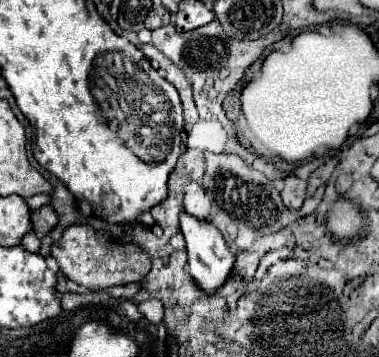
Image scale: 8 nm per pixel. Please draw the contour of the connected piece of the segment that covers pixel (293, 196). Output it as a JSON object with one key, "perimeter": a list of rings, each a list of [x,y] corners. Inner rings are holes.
{"perimeter":[[[287,176],[285,178],[285,186],[281,190],[281,198],[283,198],[283,204],[289,208],[289,210],[299,210],[303,200],[305,200],[305,180],[297,178],[297,176]]]}

